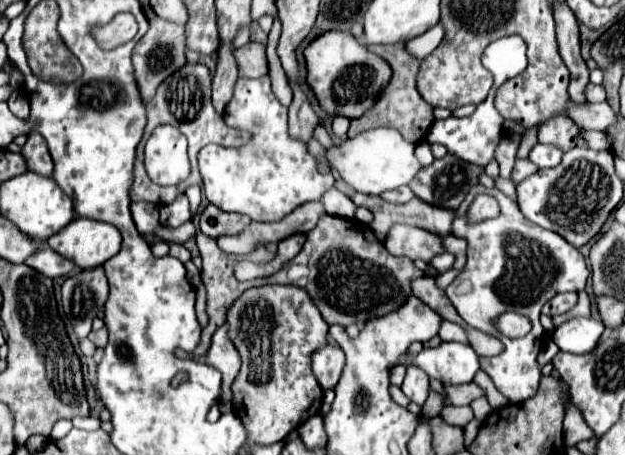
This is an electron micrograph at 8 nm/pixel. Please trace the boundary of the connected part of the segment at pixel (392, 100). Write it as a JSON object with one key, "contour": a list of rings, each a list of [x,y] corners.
{"contour":[[[398,43],[398,45],[368,45],[370,51],[374,51],[378,57],[382,57],[384,61],[390,63],[392,67],[392,79],[388,83],[388,87],[382,91],[380,99],[376,101],[374,109],[370,109],[368,113],[364,113],[362,117],[354,119],[348,131],[348,137],[356,137],[362,131],[368,129],[376,129],[376,127],[394,127],[402,133],[402,137],[410,143],[418,143],[420,141],[420,131],[428,133],[430,125],[434,123],[434,107],[430,107],[418,93],[416,89],[416,77],[420,71],[420,59],[416,59],[414,55],[410,55],[406,51],[406,43]]]}

